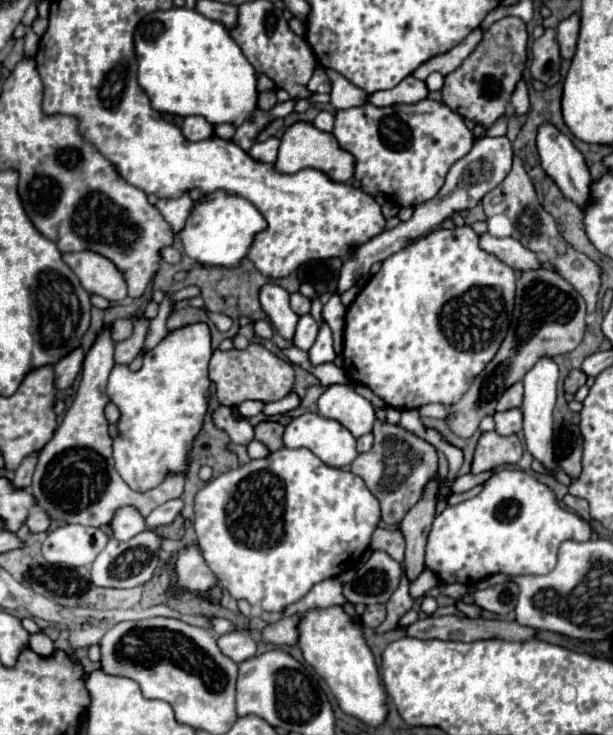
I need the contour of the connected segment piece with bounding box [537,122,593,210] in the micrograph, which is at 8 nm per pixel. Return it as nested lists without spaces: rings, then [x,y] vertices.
[[[547,122],[541,124],[539,130],[537,130],[537,152],[539,152],[539,158],[541,158],[543,170],[555,180],[555,184],[559,186],[563,196],[585,210],[591,202],[593,178],[591,178],[591,172],[585,164],[583,154],[573,146],[573,142],[565,134],[561,134],[553,124],[547,124]]]

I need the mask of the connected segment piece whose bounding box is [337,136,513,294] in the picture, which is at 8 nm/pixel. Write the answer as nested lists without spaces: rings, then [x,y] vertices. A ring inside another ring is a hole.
[[[483,136],[479,140],[475,140],[473,148],[469,154],[465,154],[463,158],[459,158],[447,178],[445,178],[445,184],[443,188],[439,190],[439,194],[423,204],[419,204],[411,216],[411,220],[407,222],[401,222],[399,226],[391,228],[391,230],[385,230],[381,234],[377,234],[373,240],[361,244],[351,258],[347,258],[343,262],[343,268],[341,268],[341,276],[339,276],[339,294],[343,294],[345,290],[349,290],[359,276],[365,276],[371,268],[371,264],[375,262],[383,262],[385,258],[389,258],[391,254],[399,252],[401,248],[405,248],[407,244],[411,244],[413,240],[425,236],[427,232],[435,230],[443,220],[451,218],[453,214],[457,212],[463,212],[463,210],[469,210],[473,206],[477,206],[481,202],[481,198],[493,190],[507,174],[509,174],[509,168],[511,168],[511,160],[513,160],[513,144],[507,136],[499,136],[499,138],[491,138],[491,136]]]

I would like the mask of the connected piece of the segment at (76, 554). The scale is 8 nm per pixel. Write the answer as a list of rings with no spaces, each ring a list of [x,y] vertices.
[[[67,524],[49,532],[43,542],[43,556],[53,564],[85,566],[97,558],[107,540],[107,534],[99,528]]]

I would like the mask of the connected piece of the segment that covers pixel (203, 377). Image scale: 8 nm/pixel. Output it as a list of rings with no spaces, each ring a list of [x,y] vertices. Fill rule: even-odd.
[[[195,322],[169,332],[153,350],[145,354],[141,370],[133,372],[123,364],[113,366],[109,374],[107,394],[109,394],[109,400],[121,412],[119,420],[115,422],[119,434],[113,438],[113,456],[115,456],[115,468],[129,488],[137,492],[147,492],[159,486],[171,474],[185,476],[189,472],[189,454],[191,454],[195,438],[201,432],[201,426],[209,408],[211,354],[213,354],[211,330],[205,322]]]

